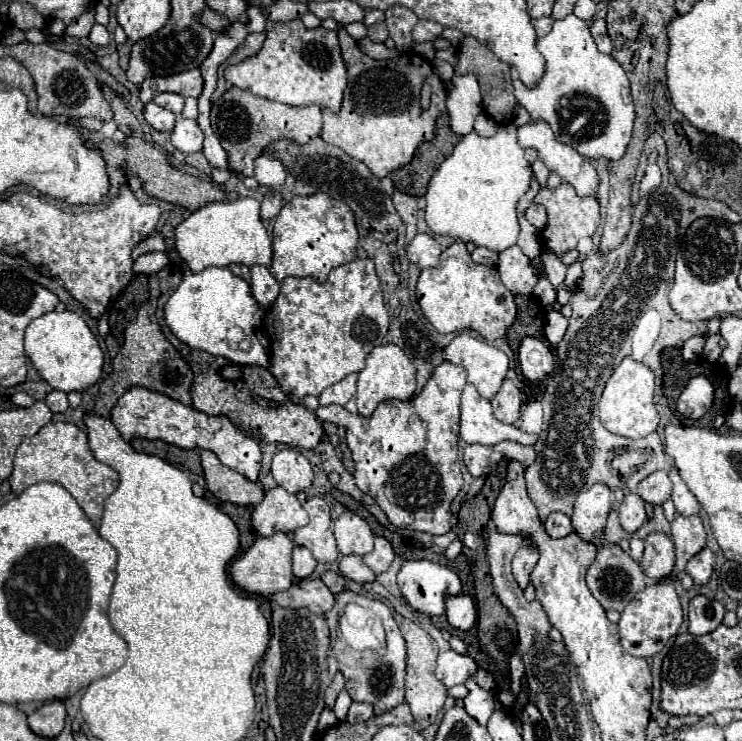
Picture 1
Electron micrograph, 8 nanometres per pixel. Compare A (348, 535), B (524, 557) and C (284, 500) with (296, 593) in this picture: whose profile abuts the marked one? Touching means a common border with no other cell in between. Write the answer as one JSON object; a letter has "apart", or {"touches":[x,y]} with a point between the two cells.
{"A":"apart","B":"apart","C":"apart"}

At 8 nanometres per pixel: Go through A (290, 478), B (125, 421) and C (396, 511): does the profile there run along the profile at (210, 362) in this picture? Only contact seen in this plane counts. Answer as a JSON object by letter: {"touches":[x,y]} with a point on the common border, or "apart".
{"A":{"touches":[295,447]},"B":{"touches":[229,421]},"C":{"touches":[316,417]}}

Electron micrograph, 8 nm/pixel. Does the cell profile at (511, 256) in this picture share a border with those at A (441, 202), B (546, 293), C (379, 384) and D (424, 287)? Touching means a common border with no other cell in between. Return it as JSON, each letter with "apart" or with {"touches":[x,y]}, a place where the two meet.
{"A":{"touches":[507,248]},"B":{"touches":[534,286]},"C":"apart","D":{"touches":[503,282]}}

